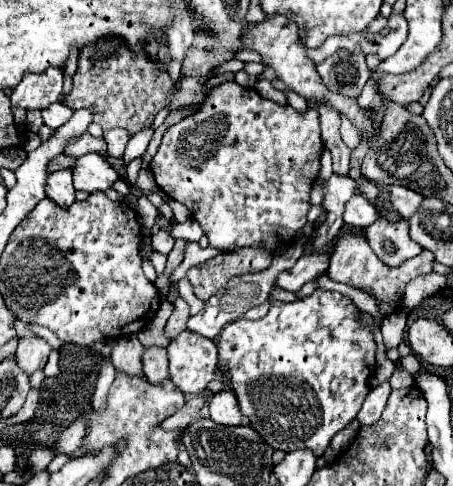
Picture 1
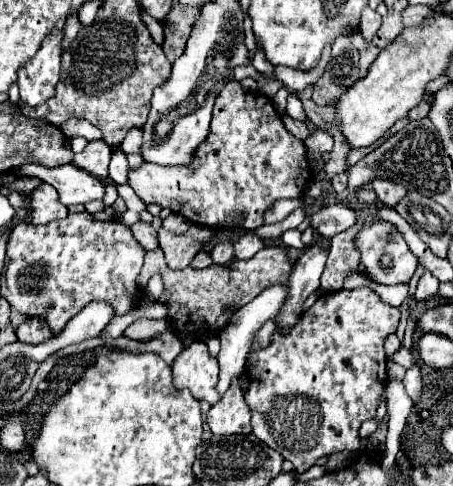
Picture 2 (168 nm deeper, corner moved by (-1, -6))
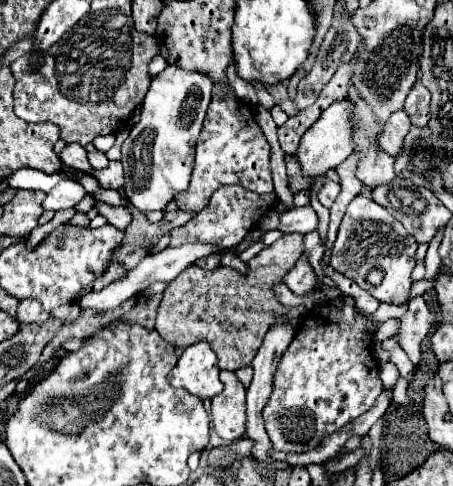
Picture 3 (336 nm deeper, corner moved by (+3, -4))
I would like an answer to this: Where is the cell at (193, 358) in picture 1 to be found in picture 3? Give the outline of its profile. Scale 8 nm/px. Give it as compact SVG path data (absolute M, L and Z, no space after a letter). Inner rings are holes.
M196 342L194 346L188 346L182 352L168 380L172 386L184 388L194 396L200 396L202 400L206 400L222 392L222 382L218 378L218 372L220 372L218 358L210 348L210 344Z

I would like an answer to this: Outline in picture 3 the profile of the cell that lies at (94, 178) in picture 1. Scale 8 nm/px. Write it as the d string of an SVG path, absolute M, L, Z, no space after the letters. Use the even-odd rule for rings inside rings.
M60 180L46 196L46 200L42 202L44 210L66 210L66 208L74 208L82 198L86 196L86 190L82 184L74 182L74 180Z

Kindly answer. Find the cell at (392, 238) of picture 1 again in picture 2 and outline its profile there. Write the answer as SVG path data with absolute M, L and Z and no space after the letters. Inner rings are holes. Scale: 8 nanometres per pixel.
M372 222L370 226L364 226L362 234L358 236L358 248L362 252L360 268L364 266L368 276L378 284L408 282L416 272L418 258L406 246L402 234L398 230L394 230L394 226L388 226L388 222Z

